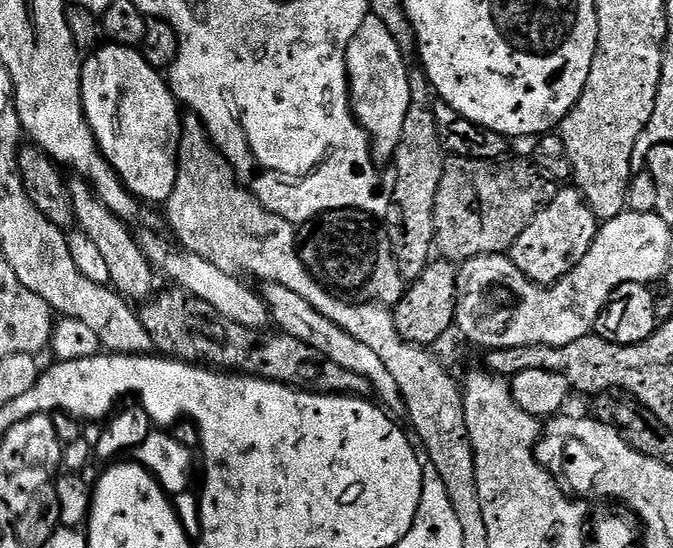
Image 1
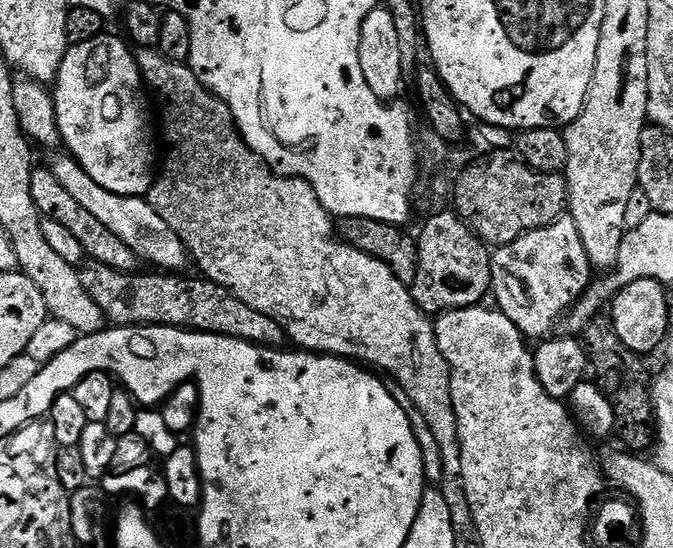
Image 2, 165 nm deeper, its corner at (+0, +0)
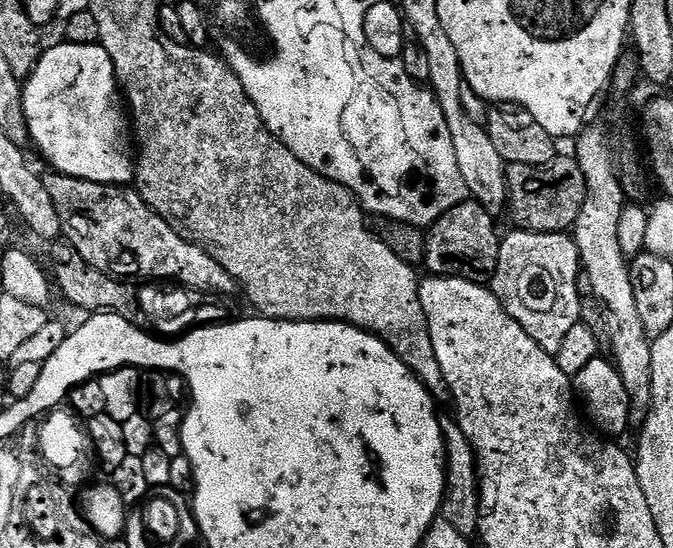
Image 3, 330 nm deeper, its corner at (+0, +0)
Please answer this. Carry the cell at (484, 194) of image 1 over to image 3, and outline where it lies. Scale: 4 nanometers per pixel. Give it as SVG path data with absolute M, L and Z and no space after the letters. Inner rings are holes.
M561 155L542 170L535 168L513 167L508 173L508 203L506 216L512 219L511 227L522 232L562 232L567 233L575 225L578 214L582 210L582 202L586 198L586 178L582 174L582 166L571 155Z

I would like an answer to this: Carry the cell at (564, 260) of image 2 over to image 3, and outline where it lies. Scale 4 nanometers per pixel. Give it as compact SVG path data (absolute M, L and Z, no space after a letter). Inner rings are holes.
M519 230L509 231L509 236L506 235L500 241L500 253L498 254L498 262L496 270L490 277L490 287L495 292L496 297L500 300L502 307L510 314L510 318L514 318L528 331L534 338L534 342L538 342L538 346L542 346L547 352L553 354L559 353L559 350L564 341L568 339L570 330L577 327L580 316L580 288L576 285L576 279L582 276L582 265L580 263L580 251L576 245L575 239L571 235L562 232L522 232Z

